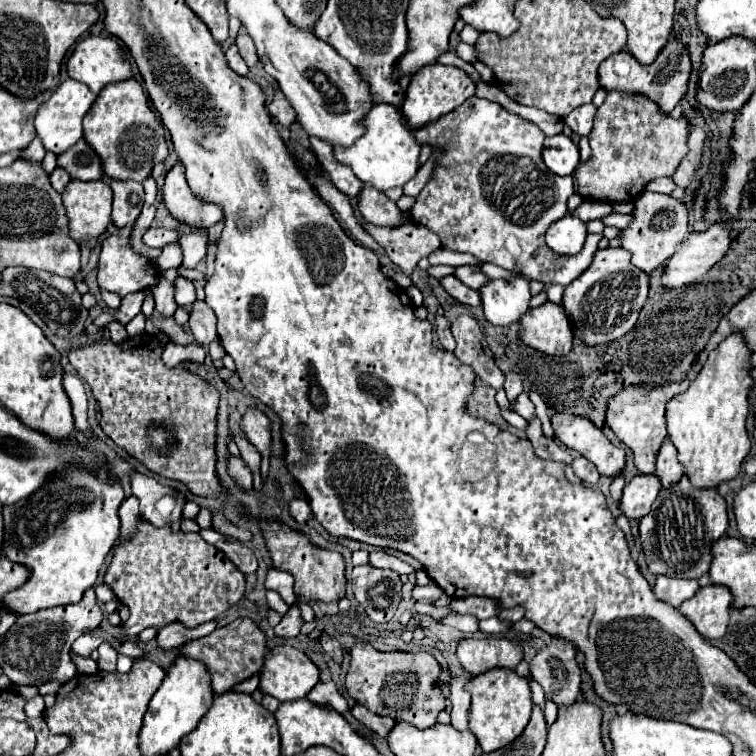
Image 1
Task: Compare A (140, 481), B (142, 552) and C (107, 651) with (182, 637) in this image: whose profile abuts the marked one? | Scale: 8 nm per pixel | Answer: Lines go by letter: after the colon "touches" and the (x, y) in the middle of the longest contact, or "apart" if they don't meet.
A: apart
B: touches (186, 626)
C: apart

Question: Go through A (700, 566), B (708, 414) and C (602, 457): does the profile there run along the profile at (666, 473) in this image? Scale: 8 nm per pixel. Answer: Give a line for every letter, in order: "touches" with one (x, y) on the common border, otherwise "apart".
A: touches (673, 484)
B: touches (676, 453)
C: apart

